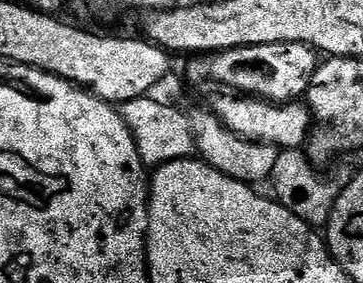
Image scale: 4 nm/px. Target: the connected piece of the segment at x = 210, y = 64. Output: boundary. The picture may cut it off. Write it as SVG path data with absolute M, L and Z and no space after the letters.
M270 43L238 47L228 51L217 51L210 55L201 55L190 60L187 67L187 79L191 83L216 83L219 89L238 93L253 99L263 99L266 103L289 103L304 98L313 81L313 73L319 68L320 56L315 48L304 43Z

